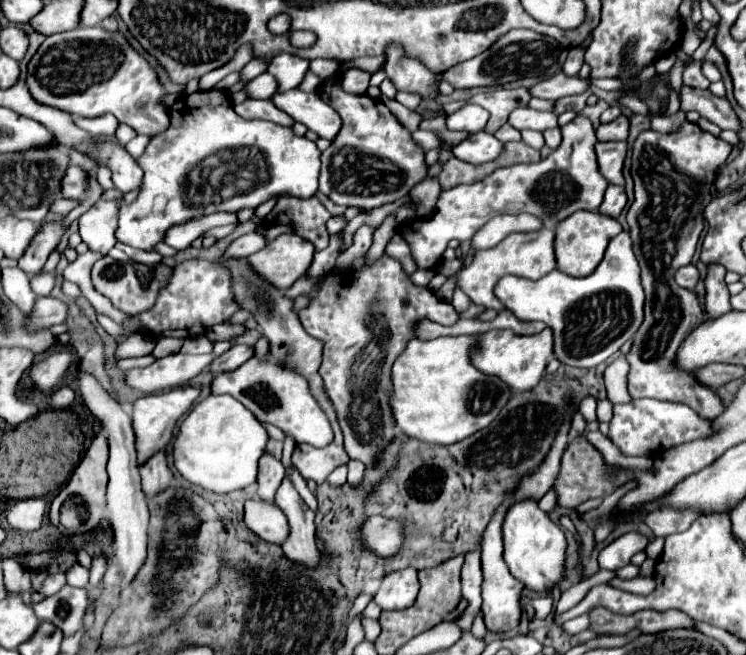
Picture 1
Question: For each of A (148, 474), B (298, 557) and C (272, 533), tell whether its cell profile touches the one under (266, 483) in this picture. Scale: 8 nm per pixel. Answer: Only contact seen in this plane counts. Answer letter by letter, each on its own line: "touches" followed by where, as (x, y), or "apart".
A: apart
B: touches (278, 489)
C: touches (263, 500)

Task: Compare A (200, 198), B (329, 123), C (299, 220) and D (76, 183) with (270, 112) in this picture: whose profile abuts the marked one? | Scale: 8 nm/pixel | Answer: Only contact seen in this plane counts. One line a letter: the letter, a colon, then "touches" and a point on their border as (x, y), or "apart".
A: touches (266, 121)
B: touches (283, 111)
C: apart
D: apart

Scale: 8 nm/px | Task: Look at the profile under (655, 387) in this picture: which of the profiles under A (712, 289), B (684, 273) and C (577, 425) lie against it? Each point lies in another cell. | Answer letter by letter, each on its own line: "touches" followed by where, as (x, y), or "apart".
A: touches (704, 312)
B: touches (676, 281)
C: apart

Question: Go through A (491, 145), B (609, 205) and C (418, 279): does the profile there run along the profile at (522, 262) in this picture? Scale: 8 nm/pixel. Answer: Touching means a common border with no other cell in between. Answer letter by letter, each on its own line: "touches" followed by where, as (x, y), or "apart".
A: apart
B: apart
C: apart

